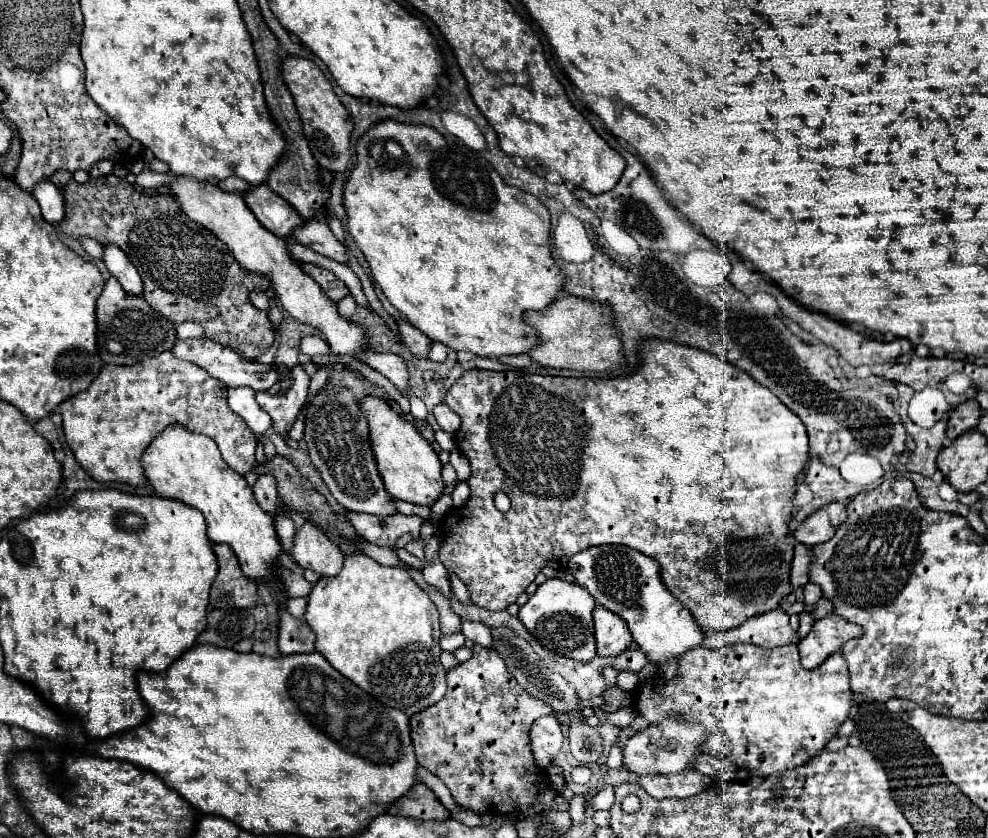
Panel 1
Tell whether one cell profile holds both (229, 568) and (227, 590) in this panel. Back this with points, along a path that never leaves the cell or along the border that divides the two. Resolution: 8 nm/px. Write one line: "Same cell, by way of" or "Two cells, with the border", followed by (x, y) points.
Same cell, by way of (225, 579)

